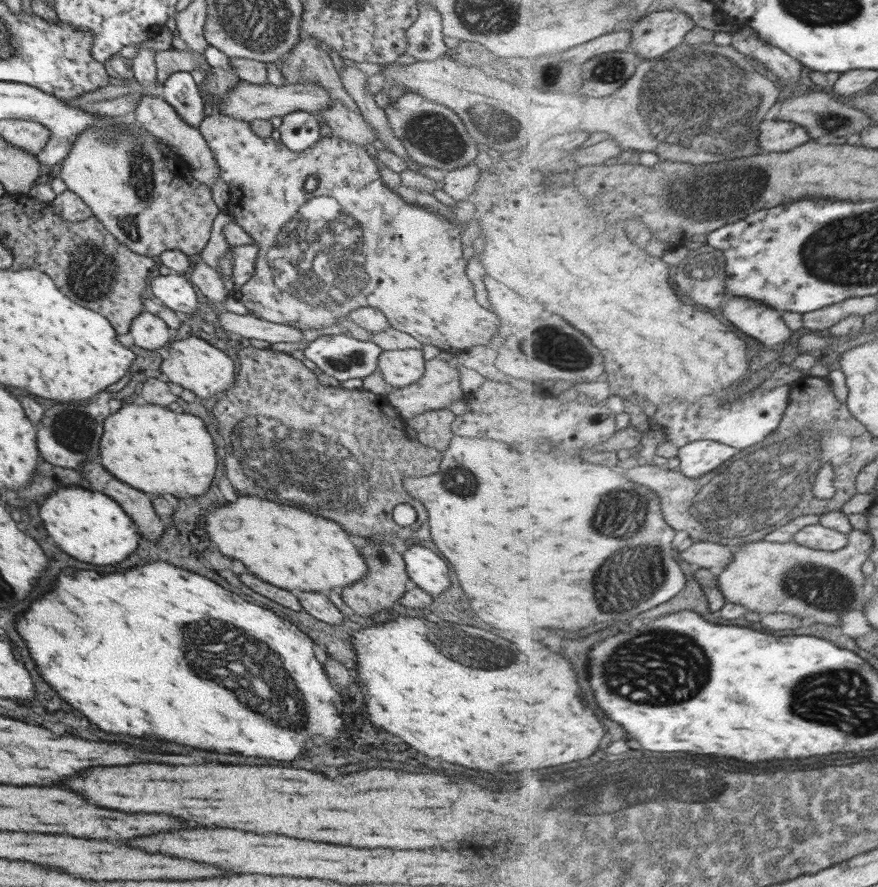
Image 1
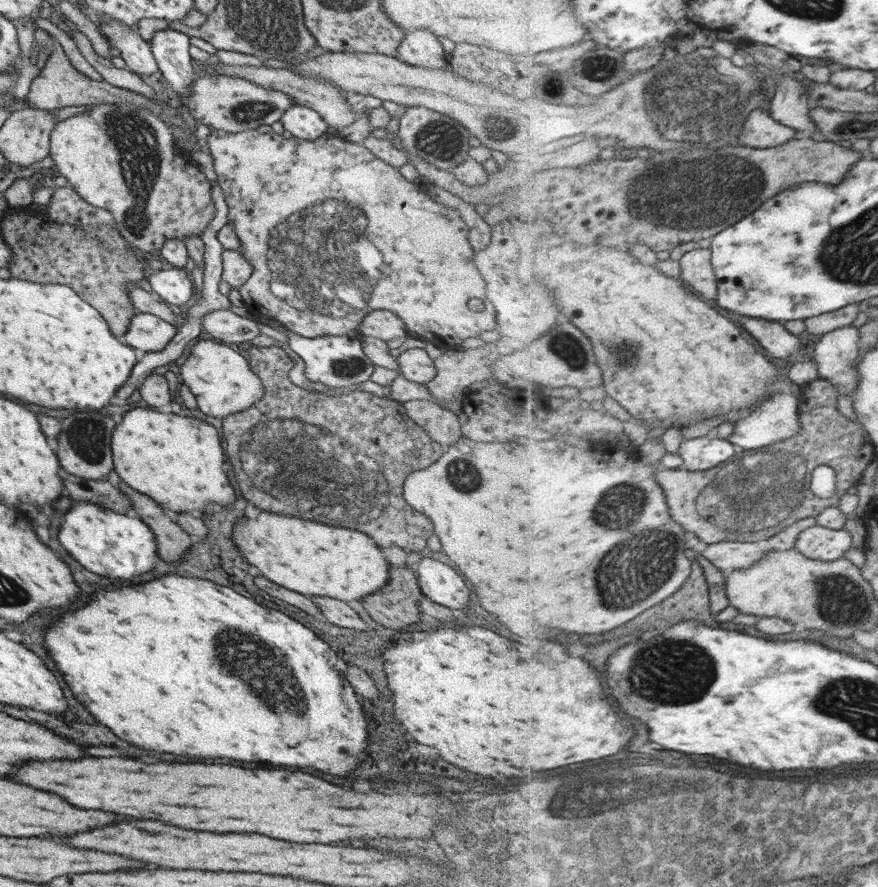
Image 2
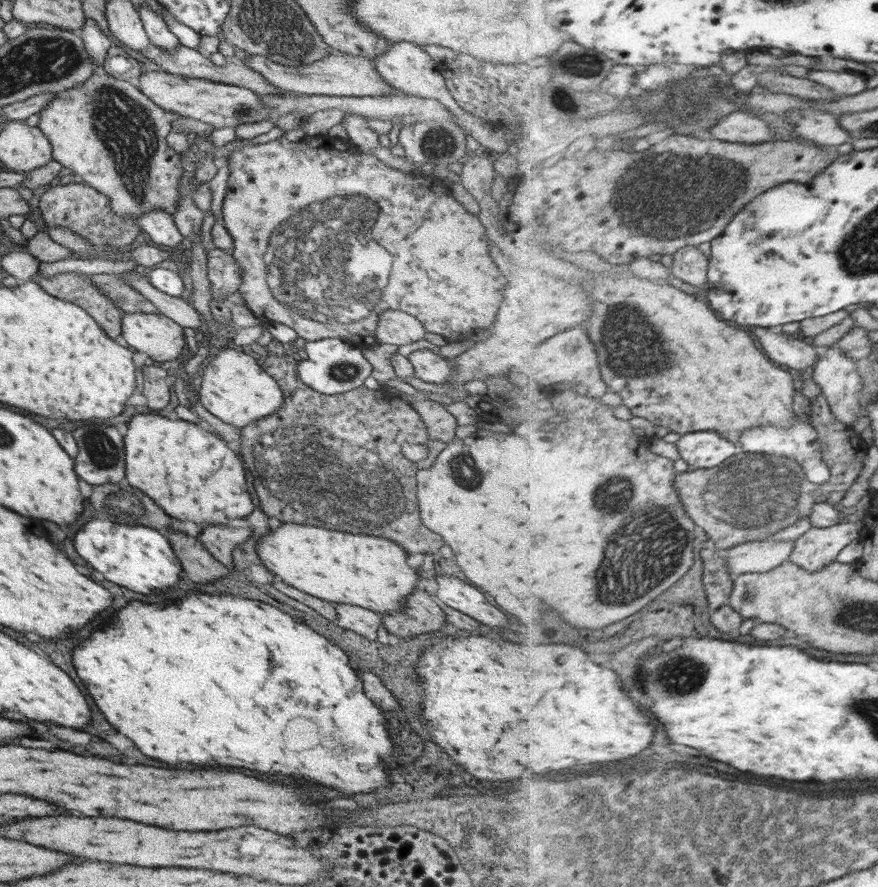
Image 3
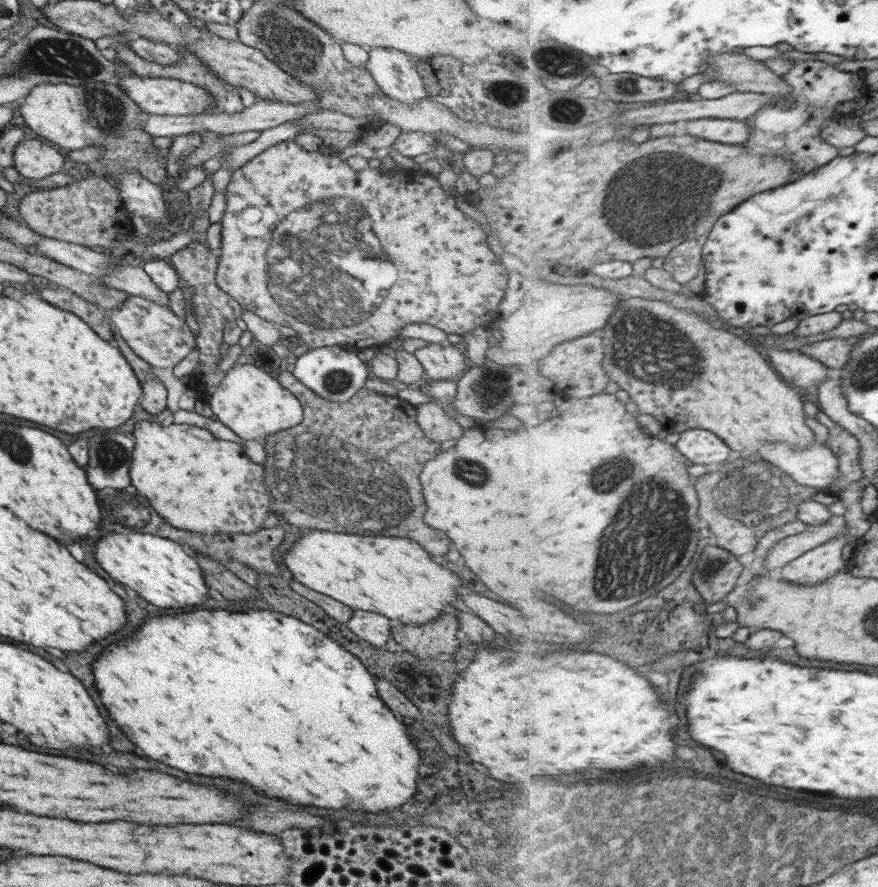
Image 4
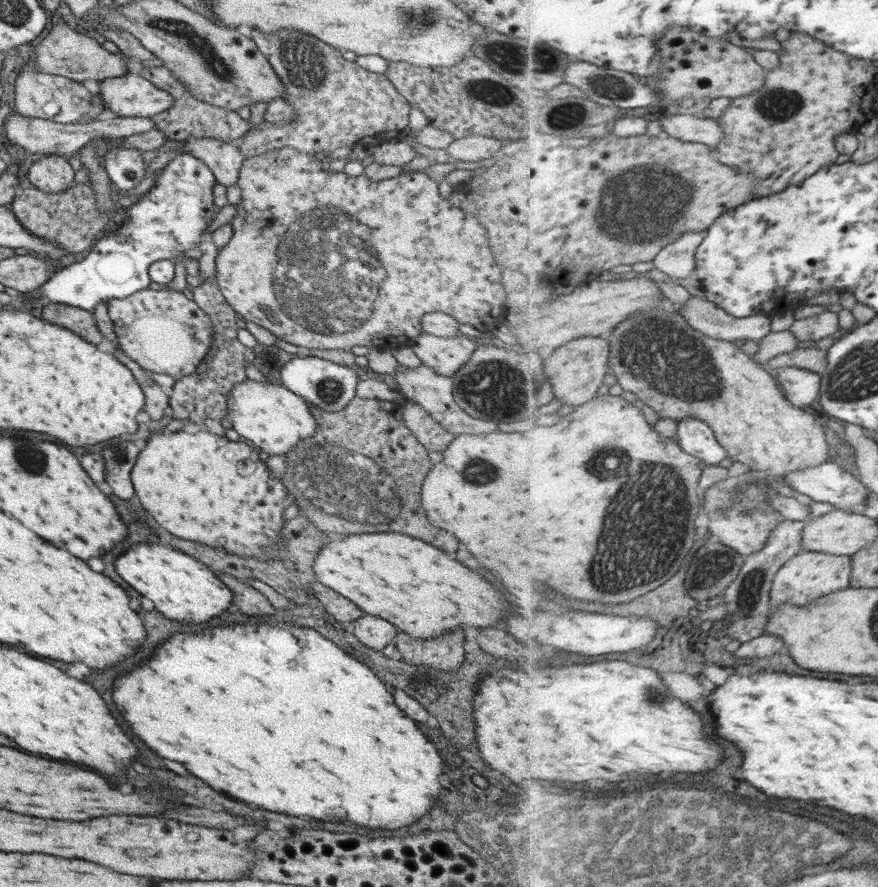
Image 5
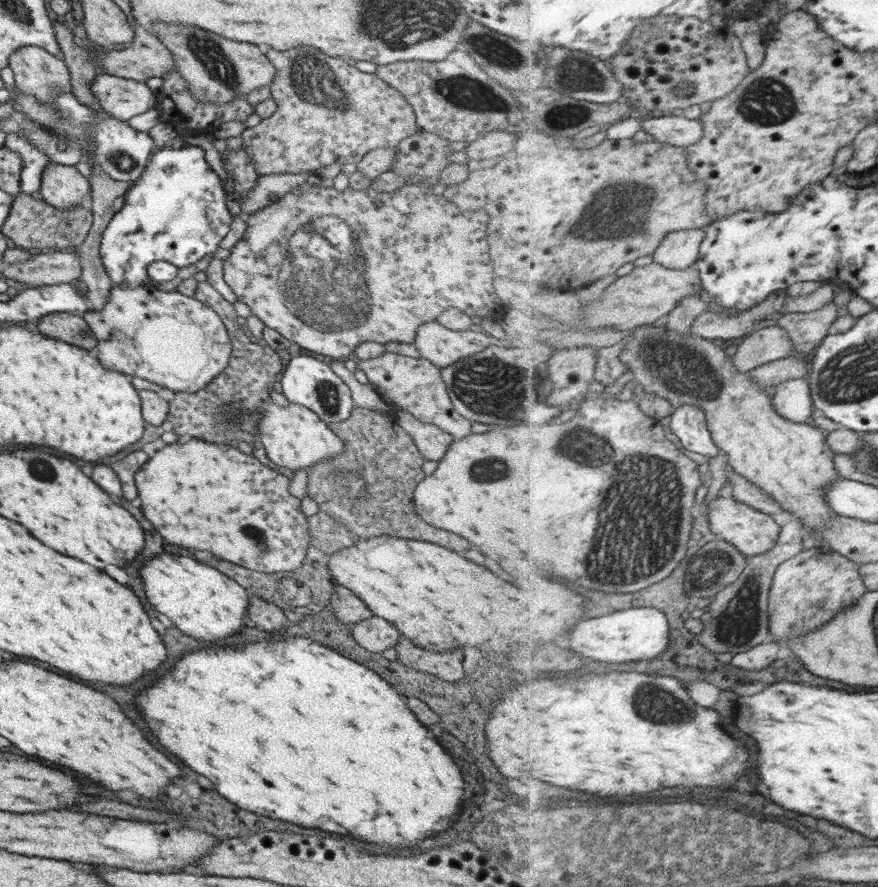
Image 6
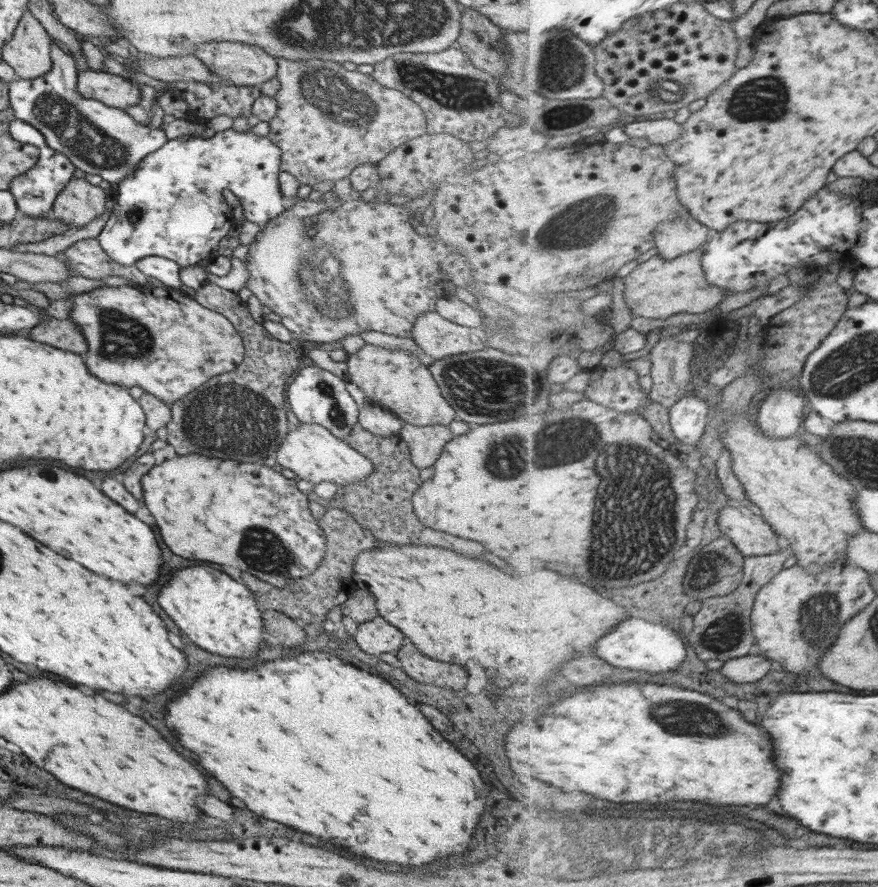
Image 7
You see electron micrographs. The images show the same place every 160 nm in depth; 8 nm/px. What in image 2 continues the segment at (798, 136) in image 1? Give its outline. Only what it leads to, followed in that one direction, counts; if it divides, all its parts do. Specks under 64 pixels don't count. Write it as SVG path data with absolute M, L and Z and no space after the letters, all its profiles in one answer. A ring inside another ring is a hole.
M766 108L757 109L745 121L741 142L749 147L769 148L789 142L797 136L797 130L775 120Z

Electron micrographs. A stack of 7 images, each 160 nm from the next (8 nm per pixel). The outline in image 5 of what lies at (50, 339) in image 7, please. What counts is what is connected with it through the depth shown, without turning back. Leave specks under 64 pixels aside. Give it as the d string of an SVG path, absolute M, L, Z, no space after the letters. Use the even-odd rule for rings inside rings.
M50 302L43 306L39 314L40 318L47 320L49 324L62 326L93 345L101 342L103 336L97 330L92 311Z

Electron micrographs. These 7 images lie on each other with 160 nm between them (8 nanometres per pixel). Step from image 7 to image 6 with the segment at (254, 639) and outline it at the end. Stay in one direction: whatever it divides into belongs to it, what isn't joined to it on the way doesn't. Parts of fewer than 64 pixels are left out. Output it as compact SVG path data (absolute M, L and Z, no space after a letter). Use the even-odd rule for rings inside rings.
M161 554L147 560L139 576L143 580L145 596L157 612L161 612L183 634L195 640L223 640L243 626L243 616L248 607L249 592L215 567L183 556Z

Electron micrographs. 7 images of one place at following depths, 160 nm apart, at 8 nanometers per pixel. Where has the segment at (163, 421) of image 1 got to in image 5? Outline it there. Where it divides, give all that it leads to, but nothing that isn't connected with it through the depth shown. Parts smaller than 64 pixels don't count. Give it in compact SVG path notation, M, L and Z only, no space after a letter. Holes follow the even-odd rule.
M205 429L199 430L194 434L188 434L183 431L153 433L145 441L145 449L139 451L135 464L133 464L133 468L130 470L130 481L132 482L134 494L139 498L143 510L147 510L157 524L161 524L167 532L171 532L177 538L203 543L213 548L222 548L225 552L234 552L237 556L269 559L279 554L279 557L283 559L287 555L285 554L285 546L283 544L284 538L280 535L280 530L282 530L282 526L286 521L283 515L281 515L282 507L280 503L287 498L288 494L286 493L286 488L279 482L277 477L273 476L267 469L264 461L257 457L258 452L254 446L245 440L228 440L225 437L209 433Z

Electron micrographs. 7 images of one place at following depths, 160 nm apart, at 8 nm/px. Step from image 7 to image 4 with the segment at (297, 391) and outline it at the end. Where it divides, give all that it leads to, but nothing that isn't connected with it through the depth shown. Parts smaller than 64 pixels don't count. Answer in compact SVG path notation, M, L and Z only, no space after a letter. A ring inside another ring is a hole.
M324 346L308 349L293 362L290 372L300 384L309 389L319 398L331 402L345 402L349 400L361 387L367 378L367 370L355 354L344 351L337 346Z

